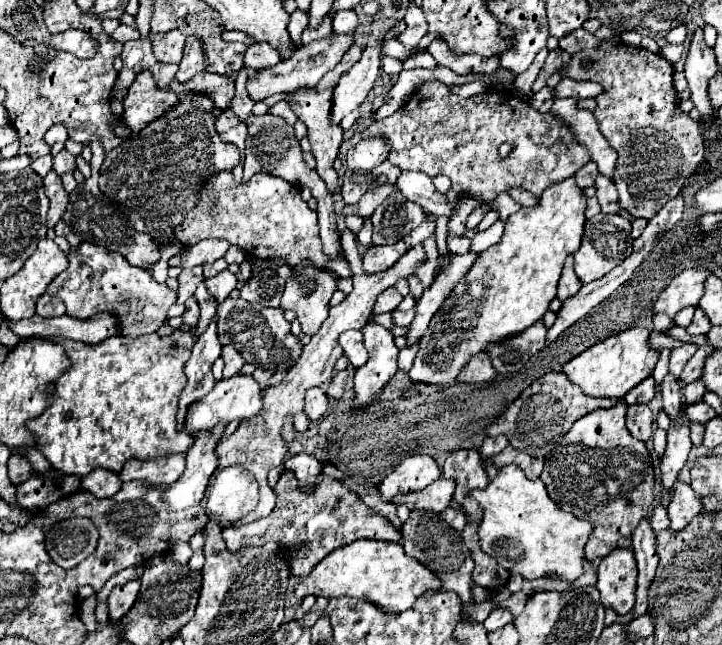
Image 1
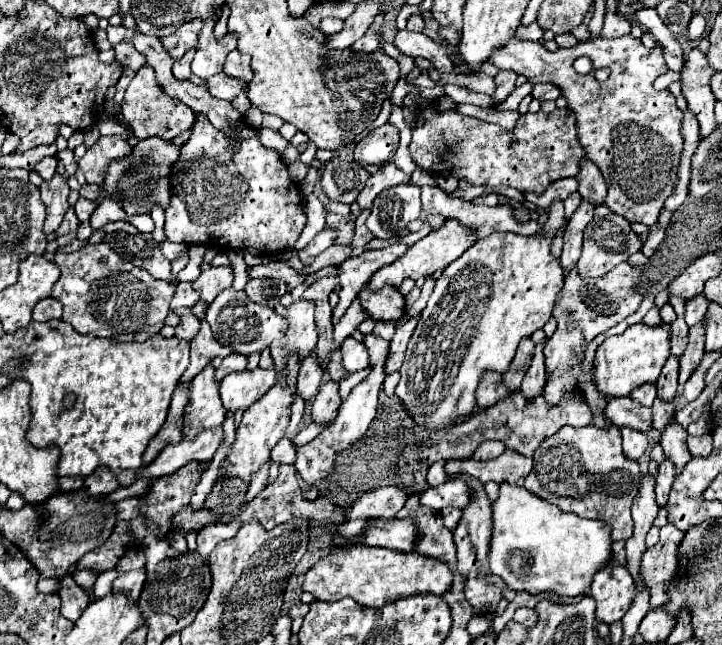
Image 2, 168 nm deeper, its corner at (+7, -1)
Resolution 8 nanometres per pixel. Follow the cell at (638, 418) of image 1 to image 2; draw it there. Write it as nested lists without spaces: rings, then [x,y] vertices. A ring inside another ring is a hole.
[[[622,427],[620,431],[622,431],[622,437],[624,437],[624,455],[632,461],[638,461],[648,447],[646,435],[642,431],[636,431],[636,429],[630,429],[630,427]]]

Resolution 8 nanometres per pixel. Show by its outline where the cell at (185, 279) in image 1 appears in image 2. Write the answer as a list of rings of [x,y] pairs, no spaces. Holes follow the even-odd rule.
[[[180,281],[176,285],[176,293],[174,293],[174,299],[170,303],[170,309],[180,309],[180,307],[194,307],[196,303],[200,301],[200,293],[192,289],[192,283],[184,283]]]

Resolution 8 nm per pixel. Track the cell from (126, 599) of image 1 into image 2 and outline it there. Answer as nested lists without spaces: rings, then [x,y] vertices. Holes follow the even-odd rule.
[[[144,567],[142,569],[136,569],[136,571],[120,573],[116,577],[116,581],[114,581],[114,591],[128,591],[130,599],[138,599],[140,597],[140,591],[144,587],[144,581],[146,581]]]

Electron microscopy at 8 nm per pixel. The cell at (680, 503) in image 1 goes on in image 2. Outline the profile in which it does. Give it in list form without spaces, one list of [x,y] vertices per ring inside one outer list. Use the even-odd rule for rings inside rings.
[[[674,525],[660,529],[660,543],[642,555],[640,575],[644,575],[644,589],[650,593],[650,609],[656,609],[668,601],[668,583],[678,567],[678,545],[684,533]]]

